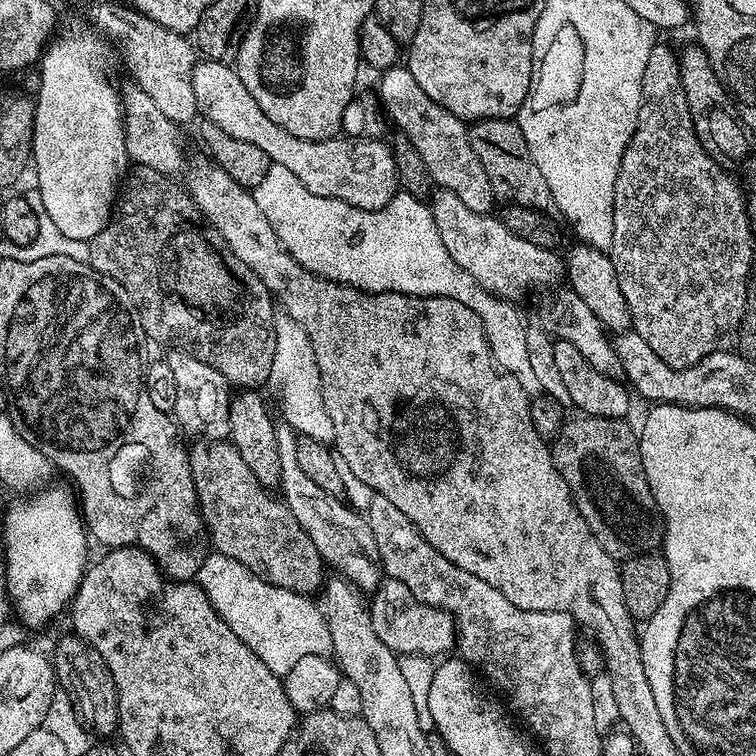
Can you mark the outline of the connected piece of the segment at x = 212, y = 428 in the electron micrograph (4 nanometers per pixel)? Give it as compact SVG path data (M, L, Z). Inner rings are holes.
M172 350L166 359L170 370L174 373L174 383L178 389L178 402L174 420L185 433L201 432L204 438L224 438L230 432L230 385L228 379L214 366L206 366L198 358L188 352Z

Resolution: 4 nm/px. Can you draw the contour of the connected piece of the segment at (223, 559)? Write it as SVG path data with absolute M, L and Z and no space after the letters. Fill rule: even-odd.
M218 550L209 551L198 570L196 580L206 598L210 598L210 606L214 606L222 622L226 622L226 626L230 626L230 630L234 630L234 634L238 634L238 638L242 638L242 642L246 642L246 646L250 646L250 650L254 650L254 654L258 654L258 658L266 662L266 666L275 676L283 678L292 669L296 660L303 656L332 656L330 630L326 626L323 611L315 599L267 584L261 576L255 576L252 569L242 566L242 562L234 562L234 558Z

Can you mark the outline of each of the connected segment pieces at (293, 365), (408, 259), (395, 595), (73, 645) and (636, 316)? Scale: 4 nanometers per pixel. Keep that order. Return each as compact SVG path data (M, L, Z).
M287 314L276 317L276 349L274 350L274 366L272 380L280 387L280 408L284 411L283 423L300 436L308 436L326 445L334 441L334 422L330 422L330 414L326 414L326 402L322 402L320 375L314 358L314 350L310 346L310 338L306 338L306 330L294 322Z
M269 163L266 178L251 189L251 194L258 202L258 210L274 226L285 250L306 270L363 292L445 296L462 302L462 306L470 306L482 318L496 365L503 372L514 374L529 398L541 395L530 353L526 351L528 328L512 305L515 303L497 299L450 258L450 250L446 250L442 234L438 234L432 209L421 197L400 190L386 206L373 212L362 210L341 200L310 194L290 170L273 163Z
M391 578L381 579L370 596L370 611L374 634L390 646L390 650L401 657L436 656L443 657L456 648L456 622L449 612L423 604L402 582Z
M67 634L56 644L54 667L59 687L70 698L76 708L84 727L96 738L108 738L120 727L120 707L118 706L118 689L110 670L106 666L106 658L98 654L90 642L75 634Z
M661 50L653 51L652 56L646 62L646 74L642 74L642 102L640 103L640 113L638 114L638 122L636 129L632 135L632 141L628 143L628 148L622 154L622 162L618 170L618 178L614 186L614 242L610 249L612 257L612 265L618 274L618 286L622 286L622 298L626 298L626 306L630 306L630 314L632 315L632 328L647 344L650 350L654 350L654 354L658 354L658 358L662 358L662 362L666 362L666 366L671 368L689 368L698 362L702 362L702 358L706 358L715 352L723 352L731 349L736 343L736 338L740 334L740 329L744 324L744 313L748 311L750 297L748 297L748 275L752 272L752 228L754 228L753 221L748 219L748 210L746 207L746 192L742 187L741 181L731 176L731 171L726 170L725 165L721 164L715 156L703 150L698 150L697 145L690 139L690 121L688 118L688 103L686 102L686 94L682 90L682 78L680 77L680 66L675 55L672 56L668 52L660 52Z

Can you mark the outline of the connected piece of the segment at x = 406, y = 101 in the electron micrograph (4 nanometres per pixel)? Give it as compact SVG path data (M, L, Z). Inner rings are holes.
M406 66L383 69L378 89L379 101L387 119L397 124L399 131L418 150L422 162L426 166L433 185L445 192L453 192L468 209L485 214L493 211L492 204L497 203L494 190L490 186L490 178L486 178L486 170L482 170L482 162L478 162L478 154L470 150L468 128L465 121L459 120L450 110L438 106L418 82L414 82L414 74Z

